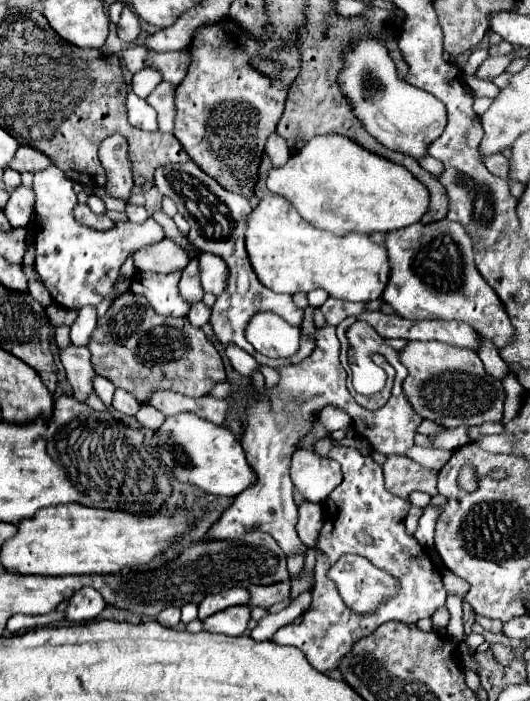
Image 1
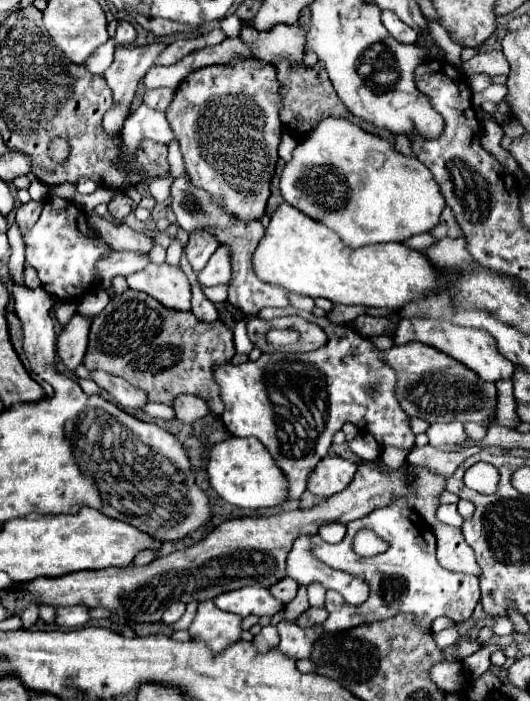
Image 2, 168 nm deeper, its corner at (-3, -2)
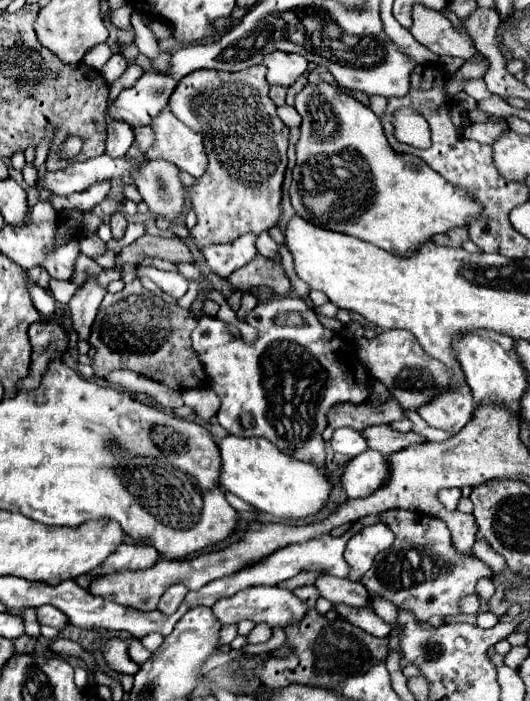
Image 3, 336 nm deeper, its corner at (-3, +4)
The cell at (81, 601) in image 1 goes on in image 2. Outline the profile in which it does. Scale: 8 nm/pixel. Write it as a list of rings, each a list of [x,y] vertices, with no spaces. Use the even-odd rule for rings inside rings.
[[[69,606],[69,608],[57,608],[57,620],[55,624],[67,626],[67,628],[81,628],[91,620],[89,614],[91,608],[87,606]]]

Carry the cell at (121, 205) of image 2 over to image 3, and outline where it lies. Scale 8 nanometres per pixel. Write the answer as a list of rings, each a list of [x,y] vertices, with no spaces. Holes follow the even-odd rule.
[[[117,212],[117,214],[113,214],[111,216],[111,234],[113,234],[113,238],[115,240],[119,240],[119,238],[123,238],[123,234],[125,234],[125,228],[127,228],[127,220],[125,220],[125,216],[123,216],[123,212]]]

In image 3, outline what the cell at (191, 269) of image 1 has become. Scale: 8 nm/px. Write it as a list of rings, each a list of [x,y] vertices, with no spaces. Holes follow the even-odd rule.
[[[251,66],[241,72],[217,72],[217,70],[197,70],[179,80],[171,100],[169,110],[179,116],[195,132],[201,132],[205,140],[205,152],[209,156],[209,168],[205,176],[189,190],[191,206],[197,214],[197,226],[191,230],[193,240],[199,250],[211,244],[221,244],[223,240],[235,240],[241,234],[269,232],[277,226],[281,216],[281,196],[283,178],[287,170],[287,144],[289,130],[281,124],[277,116],[277,106],[269,98],[269,84],[265,80],[265,66]]]

